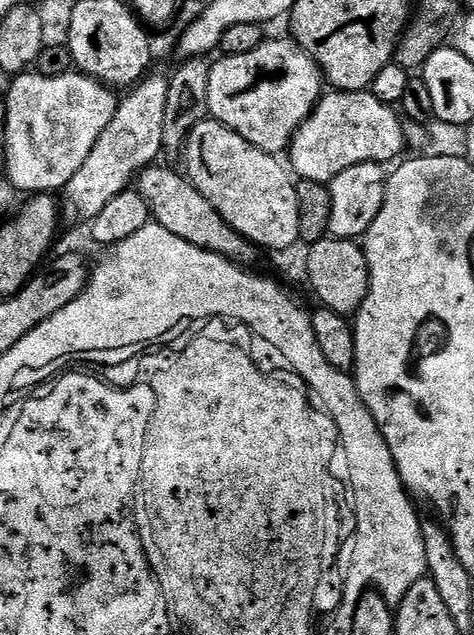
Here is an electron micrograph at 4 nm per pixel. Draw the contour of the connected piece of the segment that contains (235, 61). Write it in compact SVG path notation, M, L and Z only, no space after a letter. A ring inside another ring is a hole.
M264 39L257 50L249 50L249 54L223 56L212 63L209 74L209 116L217 120L229 130L241 134L245 142L257 146L263 152L272 154L286 153L291 147L291 139L297 134L299 127L311 116L320 96L325 92L323 73L315 65L315 59L304 48L300 48L294 39Z

